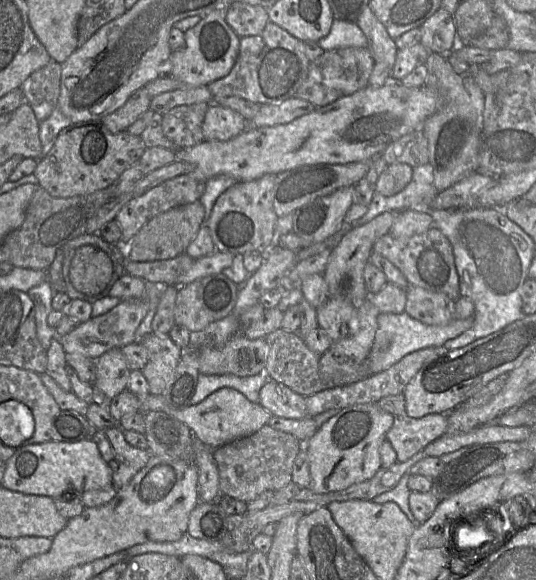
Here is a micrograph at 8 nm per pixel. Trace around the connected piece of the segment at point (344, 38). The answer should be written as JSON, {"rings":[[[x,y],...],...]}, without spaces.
{"rings":[[[338,19],[333,20],[328,35],[317,43],[324,51],[346,47],[368,47],[366,36],[355,22]]]}

